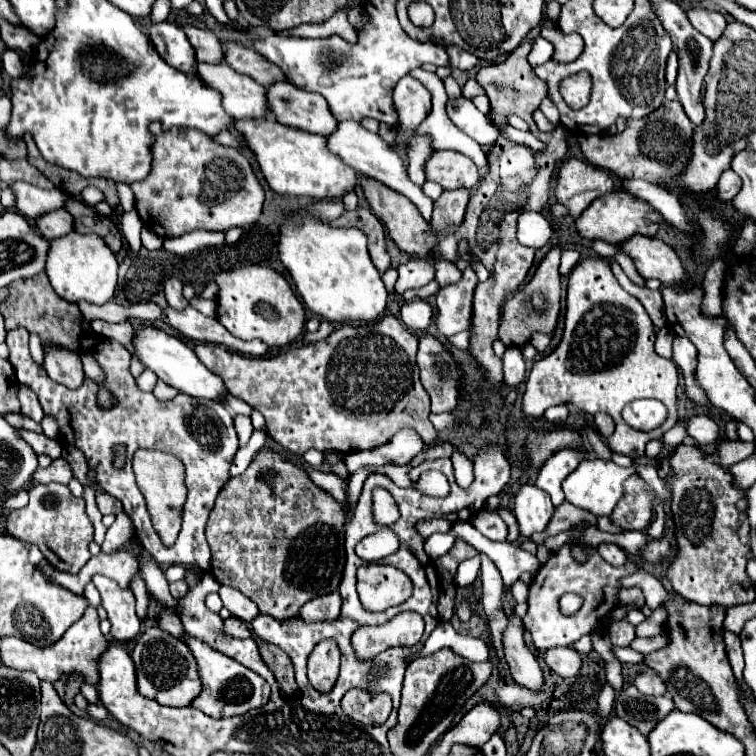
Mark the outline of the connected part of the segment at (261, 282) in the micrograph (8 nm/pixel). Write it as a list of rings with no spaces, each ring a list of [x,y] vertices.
[[[245,265],[241,269],[231,269],[217,275],[219,283],[219,323],[235,337],[243,341],[261,339],[269,347],[283,347],[297,339],[305,329],[305,309],[297,299],[283,275],[271,267]]]

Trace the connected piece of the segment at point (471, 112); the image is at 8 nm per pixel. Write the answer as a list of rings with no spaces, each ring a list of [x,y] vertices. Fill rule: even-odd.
[[[459,97],[449,100],[448,104],[447,115],[455,123],[455,127],[473,137],[481,147],[493,145],[495,139],[501,135],[501,131],[491,125],[491,121],[487,121],[487,117],[477,111],[477,107],[469,99]]]

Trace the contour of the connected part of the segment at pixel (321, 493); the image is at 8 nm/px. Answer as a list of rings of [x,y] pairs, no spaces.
[[[259,449],[241,477],[233,477],[219,491],[207,521],[211,547],[211,573],[221,585],[229,585],[253,599],[263,615],[279,621],[297,615],[303,603],[339,589],[345,569],[345,527],[347,515],[331,493],[311,481],[305,469],[285,459],[275,449]]]

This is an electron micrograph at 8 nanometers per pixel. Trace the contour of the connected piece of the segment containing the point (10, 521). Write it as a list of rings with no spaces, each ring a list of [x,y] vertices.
[[[33,485],[29,505],[19,511],[11,511],[5,519],[5,527],[11,537],[43,549],[45,559],[57,571],[77,575],[81,567],[91,559],[89,543],[93,541],[93,525],[85,513],[83,497],[73,497],[67,485]]]

